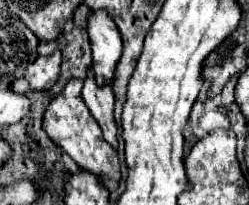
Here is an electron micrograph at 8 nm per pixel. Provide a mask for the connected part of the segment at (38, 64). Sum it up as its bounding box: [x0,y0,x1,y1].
[24,49,60,91]

